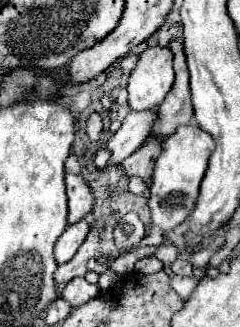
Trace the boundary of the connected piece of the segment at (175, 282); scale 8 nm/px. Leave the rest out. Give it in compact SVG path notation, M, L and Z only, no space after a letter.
M170 274L170 286L186 300L190 296L190 292L196 288L198 280L190 278L190 276L178 276L178 274Z

